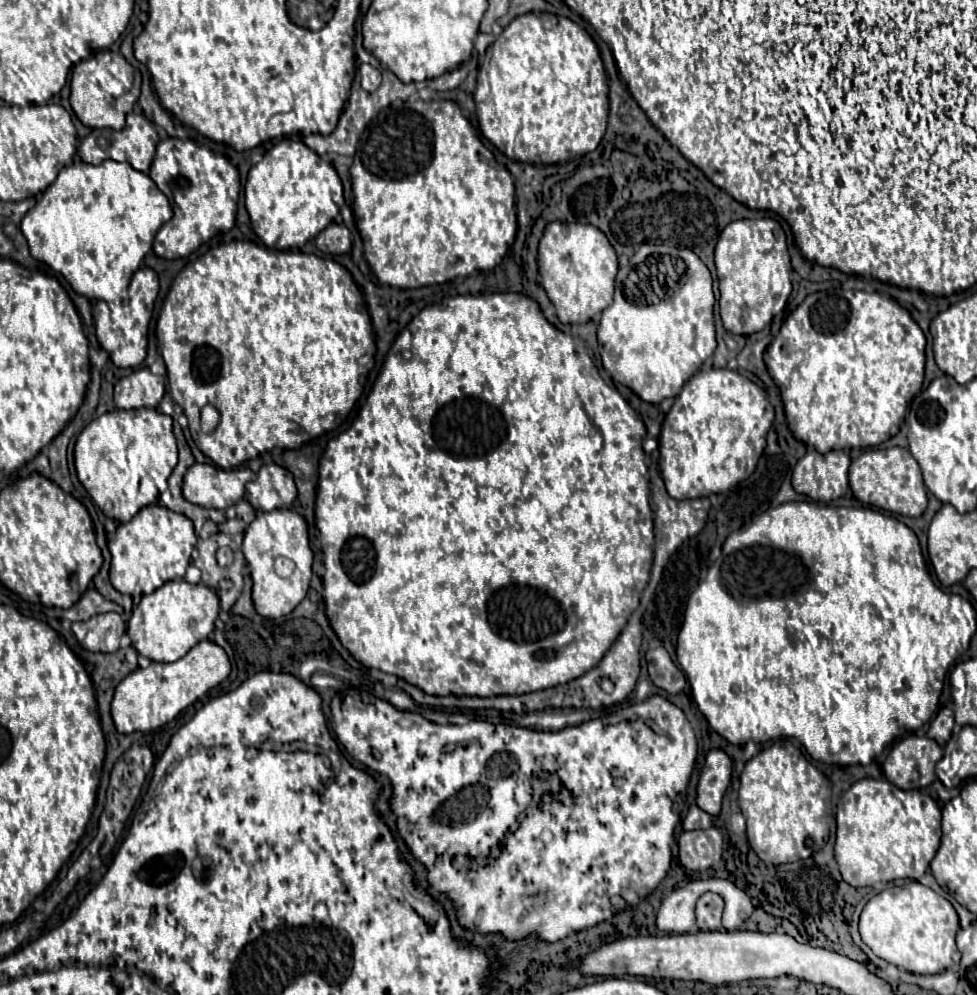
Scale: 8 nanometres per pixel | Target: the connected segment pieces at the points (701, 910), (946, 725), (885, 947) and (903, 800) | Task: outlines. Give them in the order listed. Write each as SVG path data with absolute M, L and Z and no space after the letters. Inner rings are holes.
M700 899L696 905L696 917L698 917L698 927L702 931L714 931L720 927L720 917L722 917L722 903L716 903L718 899Z
M942 707L936 715L936 719L930 723L928 737L934 739L940 747L944 747L952 735L952 729L954 729L954 713L948 707Z
M918 881L884 889L866 903L860 915L860 937L872 953L918 975L934 975L952 967L954 937L960 927L952 903Z
M860 779L840 799L836 811L834 854L840 873L852 887L888 883L894 879L920 879L940 847L940 807L920 791L902 791L886 779Z

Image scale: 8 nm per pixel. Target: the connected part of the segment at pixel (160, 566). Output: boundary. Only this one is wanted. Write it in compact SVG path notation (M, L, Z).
M148 505L140 509L132 521L120 523L109 539L111 553L110 581L116 591L132 595L136 601L140 595L148 595L162 587L166 581L182 579L196 545L194 525L188 517L174 513L160 505Z

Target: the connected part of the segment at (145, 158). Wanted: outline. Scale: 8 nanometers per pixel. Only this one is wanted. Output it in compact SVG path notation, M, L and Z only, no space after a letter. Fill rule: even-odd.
M128 113L126 115L126 127L122 131L114 131L114 129L92 129L90 135L80 141L78 155L82 157L82 161L92 163L92 165L98 165L98 163L102 163L106 159L128 161L134 169L146 173L150 169L156 143L158 143L158 133L156 133L154 125L144 115Z

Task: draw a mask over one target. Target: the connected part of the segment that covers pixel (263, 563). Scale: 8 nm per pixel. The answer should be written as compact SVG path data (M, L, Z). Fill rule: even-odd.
M276 509L268 513L260 511L246 529L242 551L248 561L252 581L254 581L252 599L258 613L270 619L288 615L306 597L306 591L310 587L310 577L312 577L312 549L308 543L306 521L292 509ZM276 557L288 557L296 563L296 569L290 577L282 579L274 573Z

